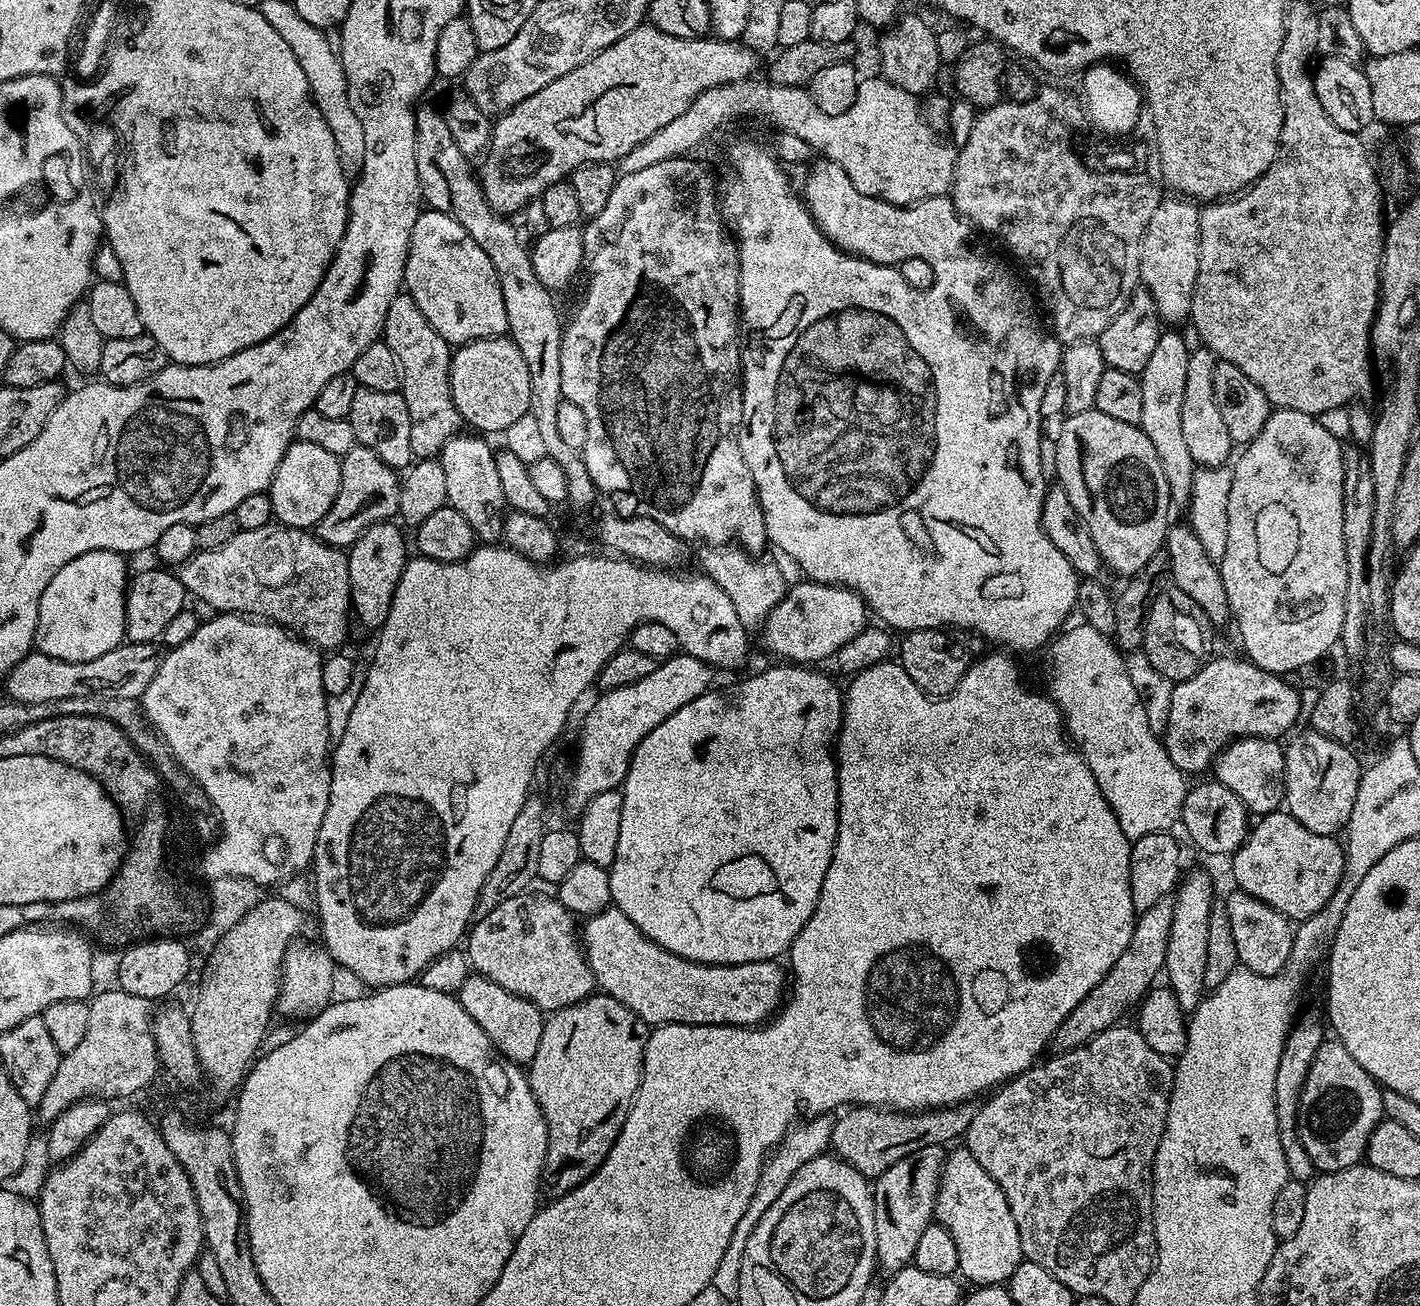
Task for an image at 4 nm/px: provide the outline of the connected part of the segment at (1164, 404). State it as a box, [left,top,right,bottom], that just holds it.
[1138,331,1198,510]

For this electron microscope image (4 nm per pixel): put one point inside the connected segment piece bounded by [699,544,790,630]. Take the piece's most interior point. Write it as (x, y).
(754, 589)

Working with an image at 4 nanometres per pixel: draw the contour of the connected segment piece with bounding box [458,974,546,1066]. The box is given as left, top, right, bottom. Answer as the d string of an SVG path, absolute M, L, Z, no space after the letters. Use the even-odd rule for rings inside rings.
M469 974L460 988L458 999L466 1014L482 1026L486 1038L496 1047L497 1053L509 1064L527 1066L531 1064L534 1054L538 1054L538 1041L542 1039L545 1013L538 1006L519 996L502 990L498 982L490 982L485 976Z

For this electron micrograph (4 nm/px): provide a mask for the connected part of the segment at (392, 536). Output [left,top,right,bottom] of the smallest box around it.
[347,522,410,630]

